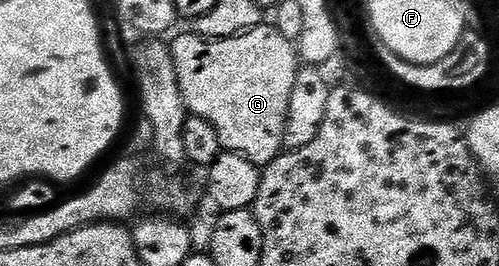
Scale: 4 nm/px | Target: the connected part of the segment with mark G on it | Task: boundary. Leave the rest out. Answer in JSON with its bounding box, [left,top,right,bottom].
[169,26,297,166]

